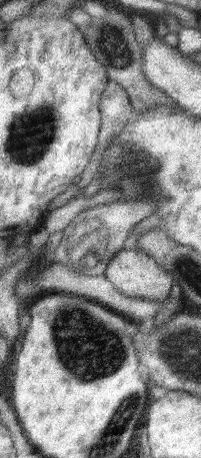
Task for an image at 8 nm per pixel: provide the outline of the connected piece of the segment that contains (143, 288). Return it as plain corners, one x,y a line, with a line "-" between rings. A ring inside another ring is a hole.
136,247
119,252
106,275
120,292
147,300
167,300
176,282
166,267

